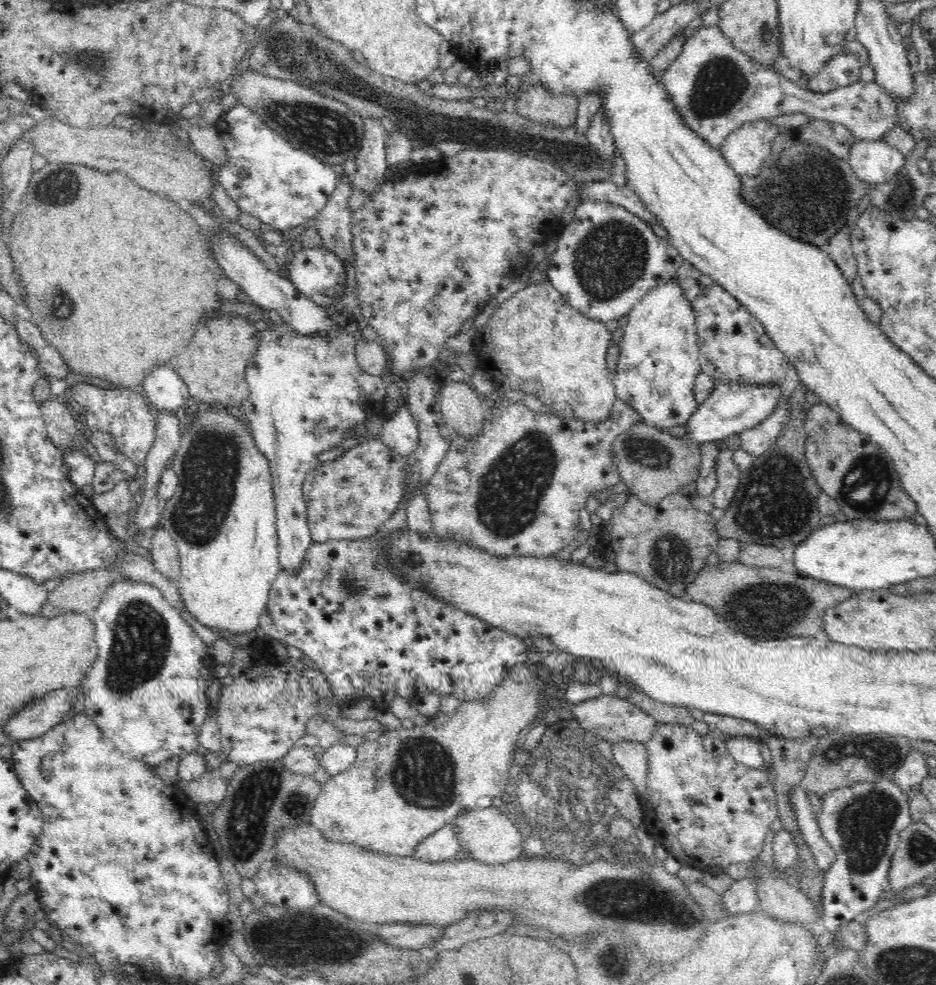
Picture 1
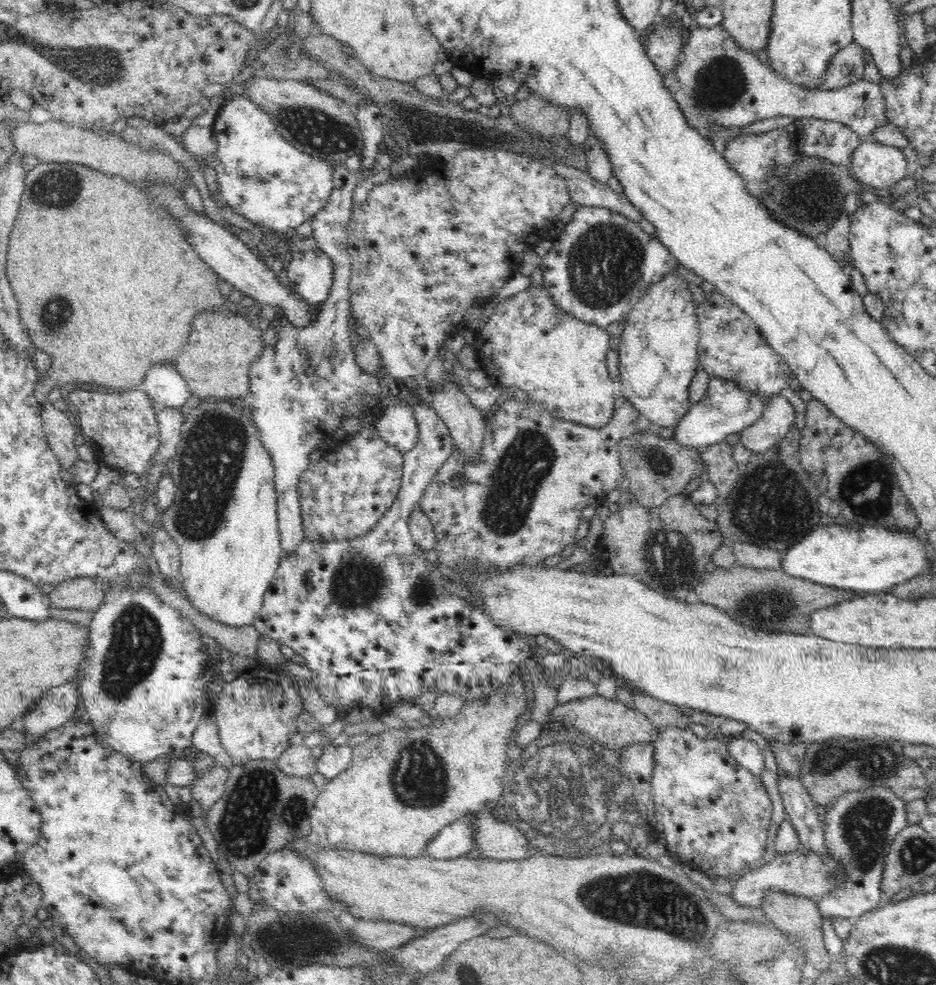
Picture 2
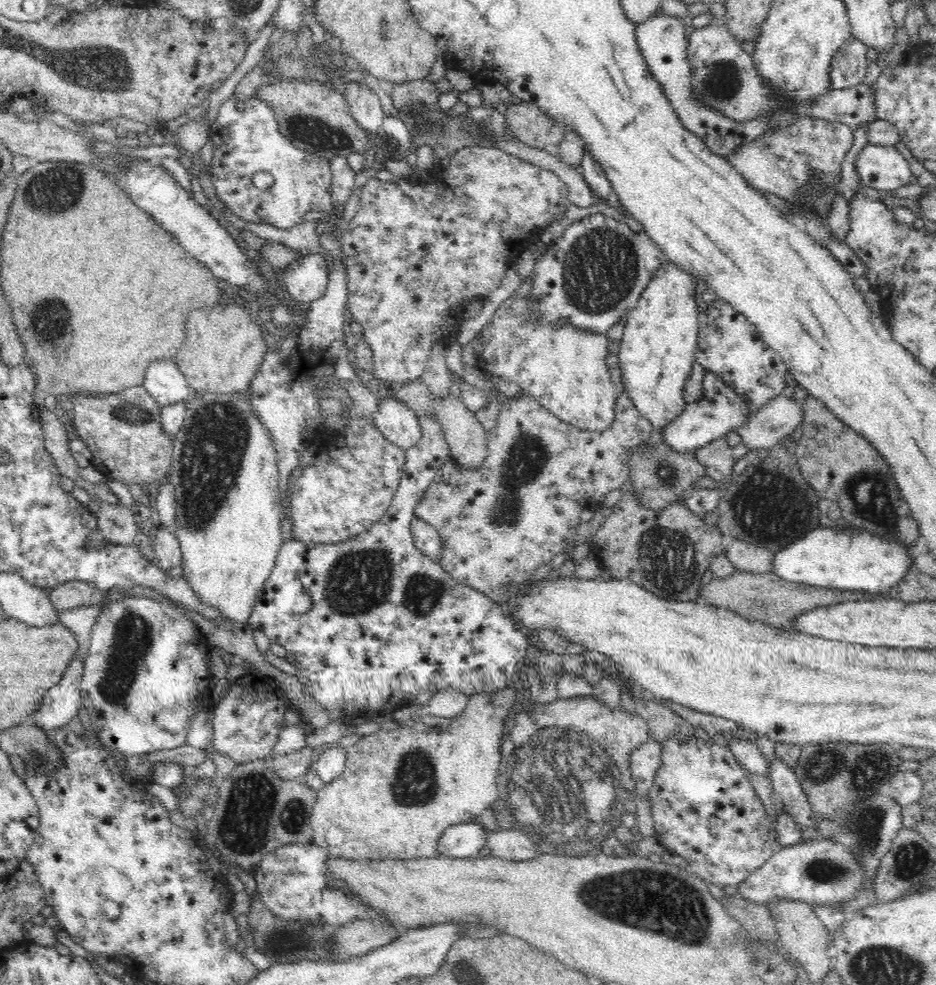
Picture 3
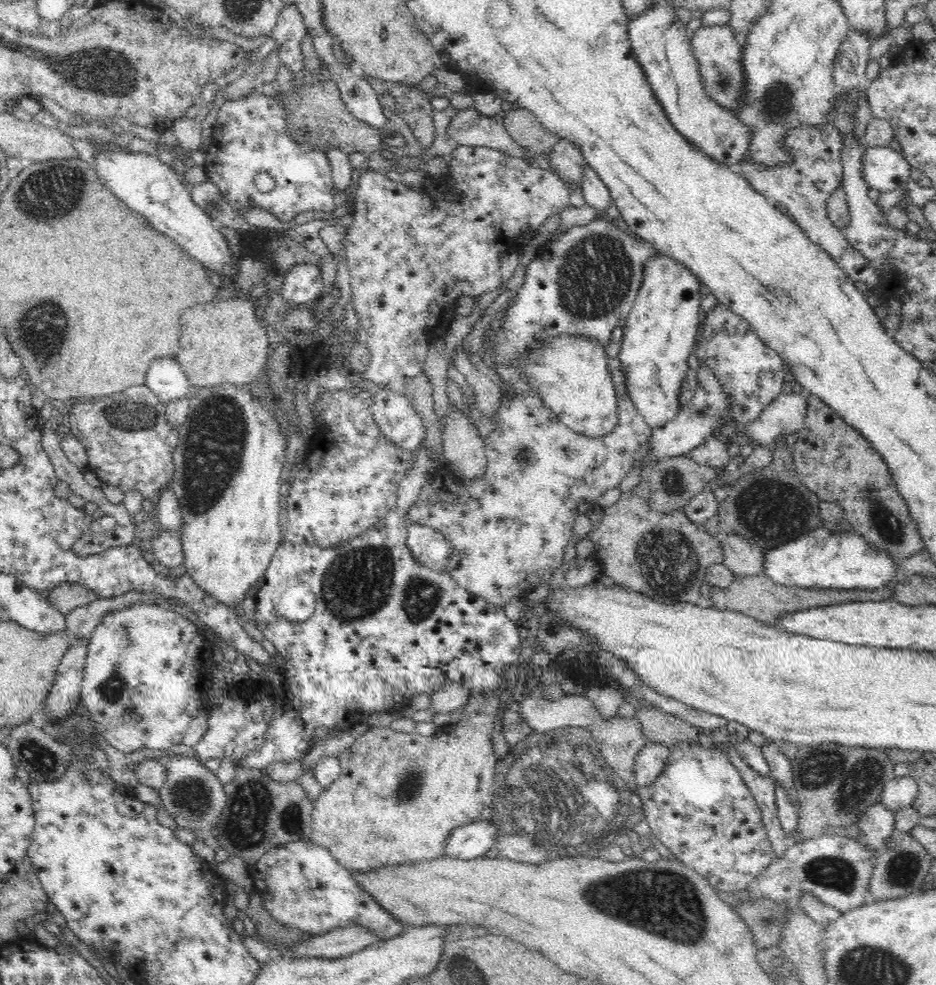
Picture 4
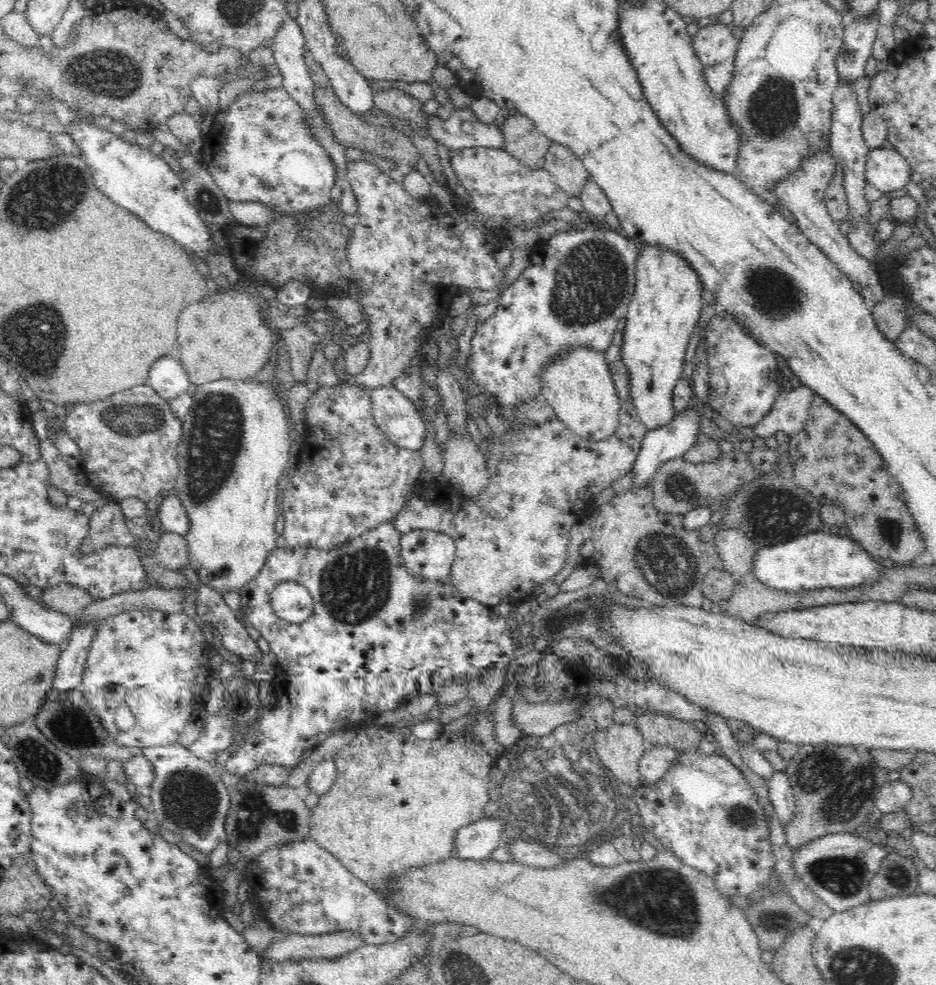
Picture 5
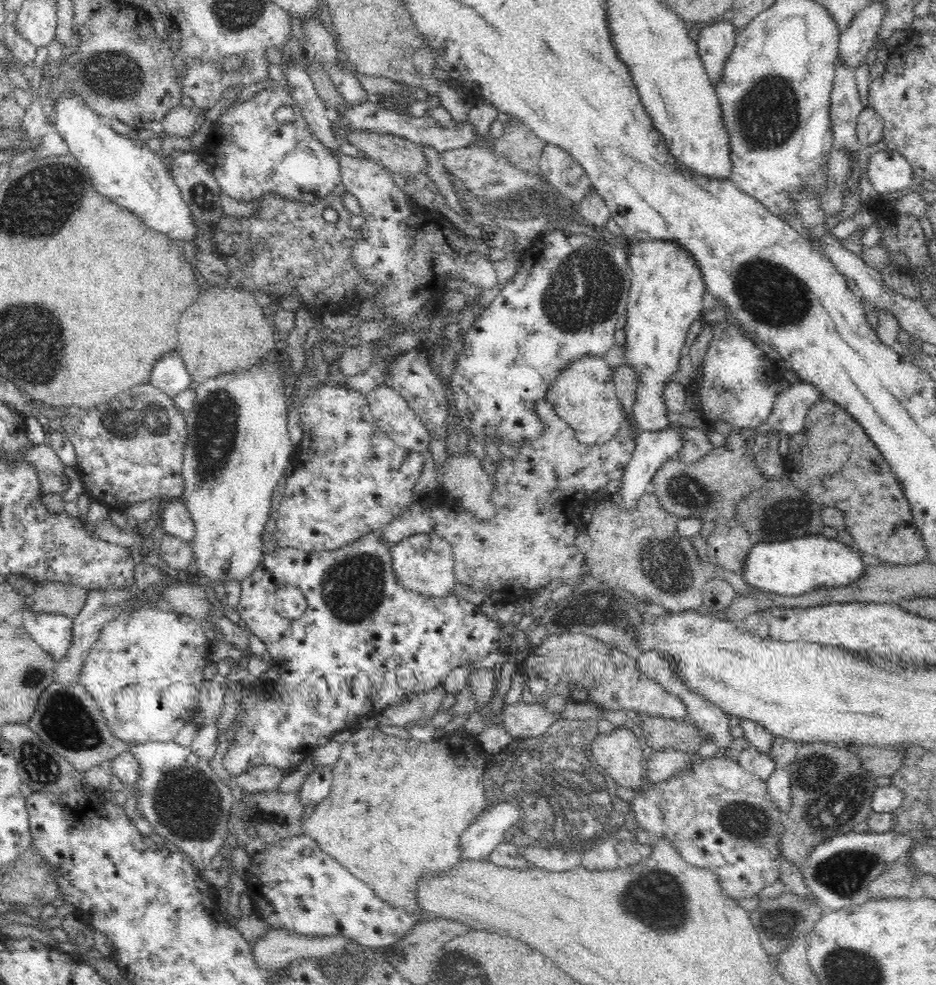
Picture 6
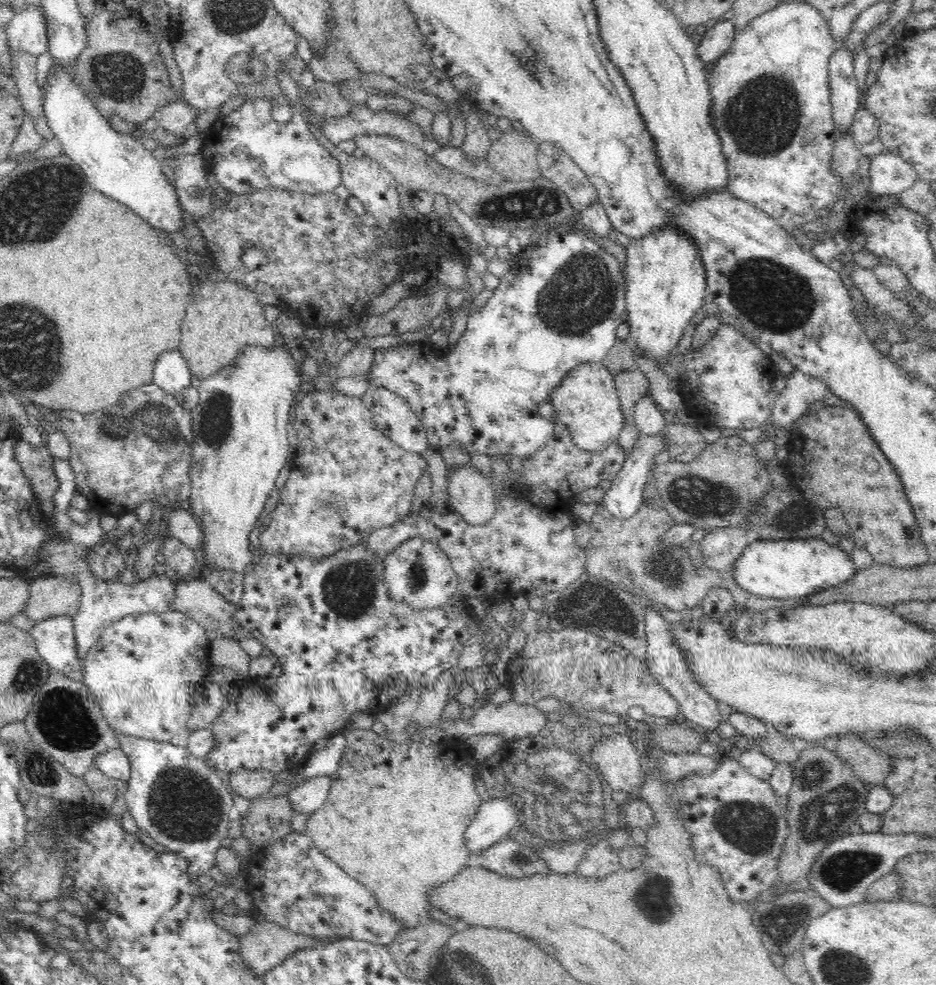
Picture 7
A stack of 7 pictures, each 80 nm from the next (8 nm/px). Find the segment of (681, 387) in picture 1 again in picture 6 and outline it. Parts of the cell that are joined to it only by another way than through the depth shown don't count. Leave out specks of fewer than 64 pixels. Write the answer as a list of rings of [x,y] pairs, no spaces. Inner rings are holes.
[[[629,241],[628,249],[632,284],[626,310],[624,351],[628,364],[638,373],[632,415],[640,431],[664,430],[670,423],[663,390],[678,370],[690,324],[701,316],[706,287],[698,263],[676,241]]]

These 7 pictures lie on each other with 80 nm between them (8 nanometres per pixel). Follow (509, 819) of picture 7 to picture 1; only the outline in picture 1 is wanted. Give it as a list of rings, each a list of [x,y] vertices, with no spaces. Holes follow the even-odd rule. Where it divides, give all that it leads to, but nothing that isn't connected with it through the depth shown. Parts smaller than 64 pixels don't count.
[[[454,824],[444,825],[440,830],[430,834],[428,838],[420,842],[412,858],[422,859],[428,862],[442,862],[462,857],[460,852],[460,839],[454,831]]]

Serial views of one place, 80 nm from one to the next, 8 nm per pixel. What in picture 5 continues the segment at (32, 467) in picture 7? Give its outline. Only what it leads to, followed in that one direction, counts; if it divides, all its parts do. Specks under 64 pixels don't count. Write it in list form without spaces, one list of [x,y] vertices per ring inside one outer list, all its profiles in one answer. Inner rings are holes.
[[[50,439],[39,442],[41,459],[47,462],[50,476],[50,486],[64,491],[68,497],[76,495],[82,501],[92,502],[96,507],[102,508],[108,502],[102,498],[102,493],[98,493],[90,484],[82,487],[78,484],[78,476],[75,468],[72,468],[60,455],[58,448]]]

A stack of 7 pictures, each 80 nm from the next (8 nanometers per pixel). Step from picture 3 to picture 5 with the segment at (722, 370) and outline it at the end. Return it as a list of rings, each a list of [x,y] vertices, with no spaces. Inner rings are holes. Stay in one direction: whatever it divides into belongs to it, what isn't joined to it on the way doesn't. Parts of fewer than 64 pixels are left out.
[[[725,311],[714,315],[704,328],[709,374],[709,405],[724,420],[733,422],[738,428],[753,427],[768,414],[778,394],[782,391],[780,381],[786,379],[778,369],[776,357],[768,348],[756,342],[736,322],[734,316]]]

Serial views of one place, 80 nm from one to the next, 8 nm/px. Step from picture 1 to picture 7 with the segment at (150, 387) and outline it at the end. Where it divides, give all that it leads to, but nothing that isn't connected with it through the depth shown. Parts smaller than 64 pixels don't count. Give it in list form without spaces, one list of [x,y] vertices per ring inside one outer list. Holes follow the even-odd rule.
[[[180,350],[166,352],[158,358],[154,368],[154,384],[160,386],[168,394],[178,395],[190,386],[192,372],[180,354]]]

